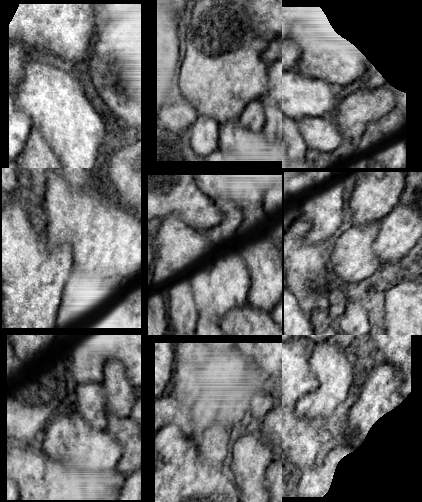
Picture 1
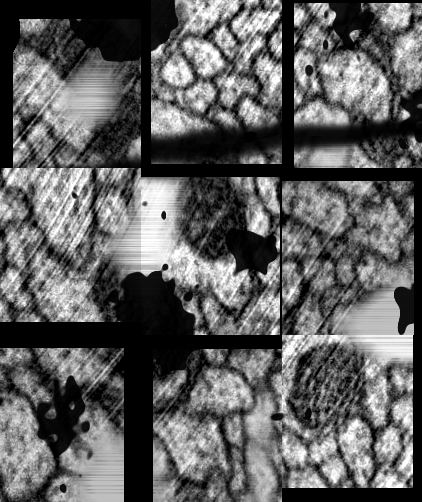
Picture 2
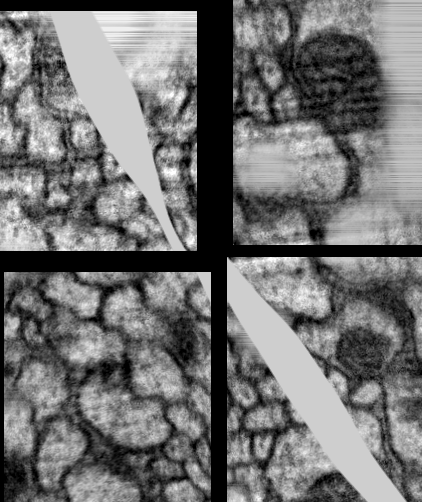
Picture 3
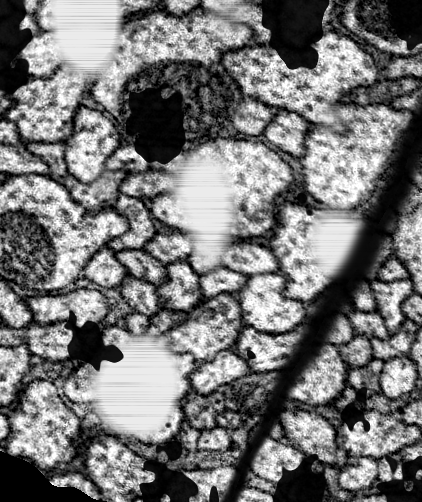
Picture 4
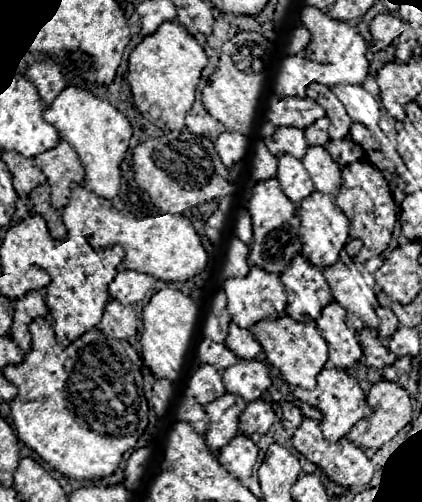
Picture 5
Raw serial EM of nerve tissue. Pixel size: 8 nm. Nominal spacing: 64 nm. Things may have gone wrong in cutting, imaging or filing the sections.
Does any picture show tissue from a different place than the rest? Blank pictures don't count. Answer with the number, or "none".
none

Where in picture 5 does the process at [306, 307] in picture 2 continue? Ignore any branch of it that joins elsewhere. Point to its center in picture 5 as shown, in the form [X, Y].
[238, 457]

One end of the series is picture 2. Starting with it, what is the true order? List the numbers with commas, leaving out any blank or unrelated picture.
2, 4, 1, 3, 5

